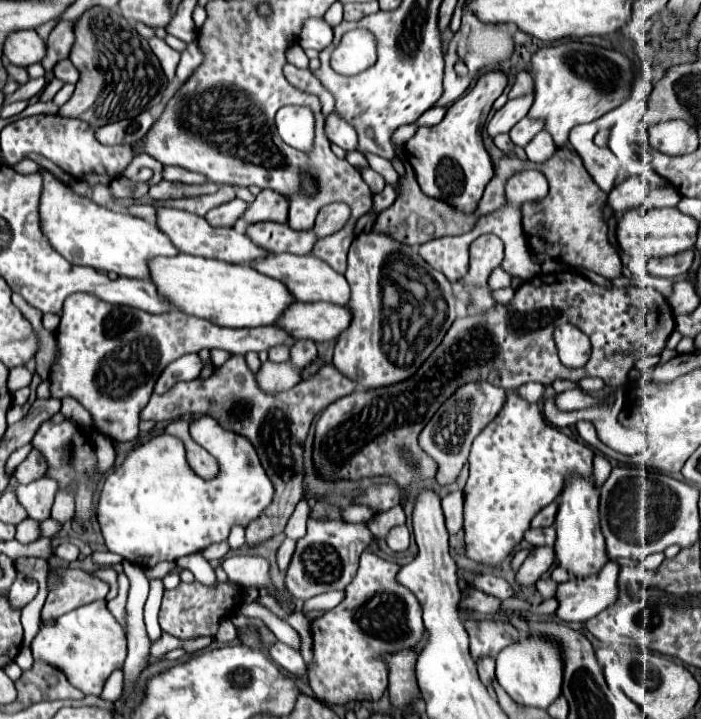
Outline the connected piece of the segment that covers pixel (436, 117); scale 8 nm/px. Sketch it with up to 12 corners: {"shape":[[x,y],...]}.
{"shape":[[446,107],[428,109],[416,123],[438,125],[446,115]]}

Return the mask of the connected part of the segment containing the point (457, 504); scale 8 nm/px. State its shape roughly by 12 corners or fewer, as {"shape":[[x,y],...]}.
{"shape":[[462,493],[442,499],[450,533],[462,529]]}

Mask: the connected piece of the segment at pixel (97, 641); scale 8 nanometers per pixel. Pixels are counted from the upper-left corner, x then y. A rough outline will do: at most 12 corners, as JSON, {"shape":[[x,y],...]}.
{"shape":[[94,601],[40,627],[34,659],[84,695],[122,667],[126,635]]}

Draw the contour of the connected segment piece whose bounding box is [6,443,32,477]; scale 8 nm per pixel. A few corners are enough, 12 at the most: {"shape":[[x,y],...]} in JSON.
{"shape":[[32,445],[16,449],[10,455],[6,473],[12,477],[18,463],[22,463],[30,451]]}

